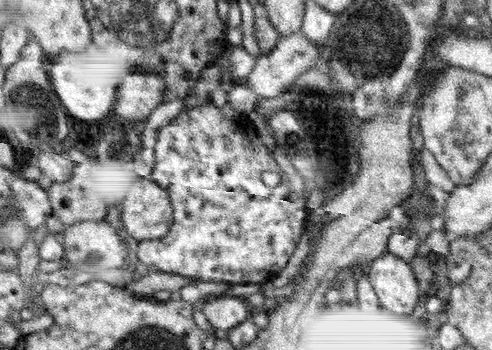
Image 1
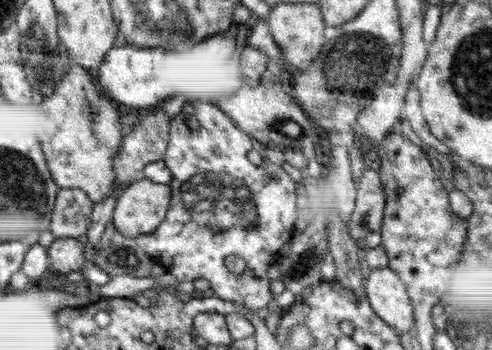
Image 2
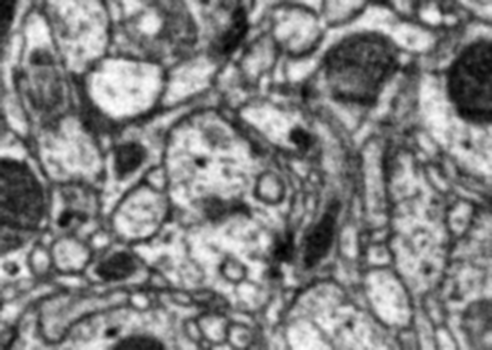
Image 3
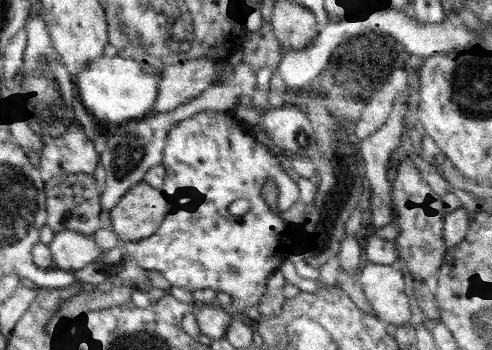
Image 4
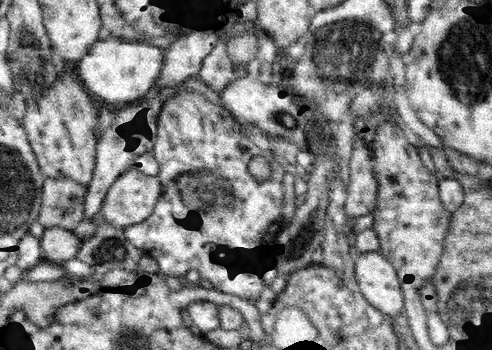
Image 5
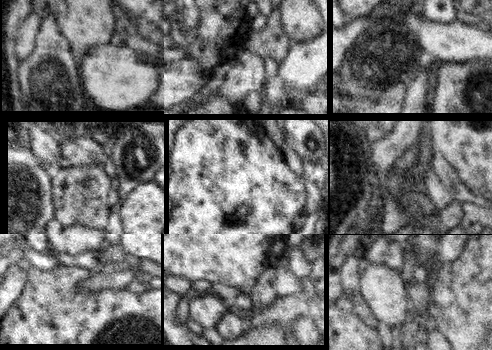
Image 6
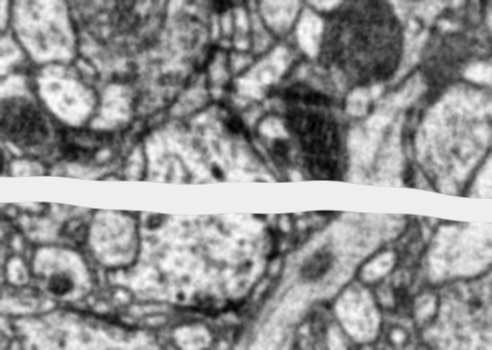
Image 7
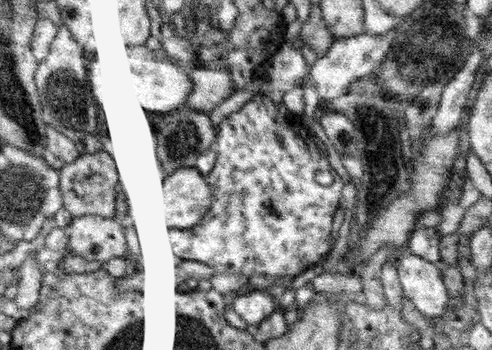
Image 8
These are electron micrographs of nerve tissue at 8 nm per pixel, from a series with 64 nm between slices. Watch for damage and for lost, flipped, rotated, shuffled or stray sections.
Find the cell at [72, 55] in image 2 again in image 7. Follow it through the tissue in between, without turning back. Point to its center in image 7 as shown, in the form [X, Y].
[41, 20]

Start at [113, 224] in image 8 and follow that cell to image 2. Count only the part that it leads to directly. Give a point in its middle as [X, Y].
[66, 255]

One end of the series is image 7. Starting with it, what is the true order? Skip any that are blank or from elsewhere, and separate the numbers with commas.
7, 1, 8, 6, 4, 3, 5, 2

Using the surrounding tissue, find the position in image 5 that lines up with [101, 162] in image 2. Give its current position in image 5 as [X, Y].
[90, 154]

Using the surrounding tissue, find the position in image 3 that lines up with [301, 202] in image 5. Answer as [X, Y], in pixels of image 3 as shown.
[311, 219]

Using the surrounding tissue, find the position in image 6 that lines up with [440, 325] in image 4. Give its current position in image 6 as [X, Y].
[438, 333]

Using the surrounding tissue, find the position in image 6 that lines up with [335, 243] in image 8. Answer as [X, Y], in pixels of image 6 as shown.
[288, 242]

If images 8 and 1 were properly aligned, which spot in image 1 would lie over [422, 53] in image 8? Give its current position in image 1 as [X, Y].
[359, 50]

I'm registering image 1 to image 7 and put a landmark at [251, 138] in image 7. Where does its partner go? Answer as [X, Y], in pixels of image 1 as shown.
[260, 133]

